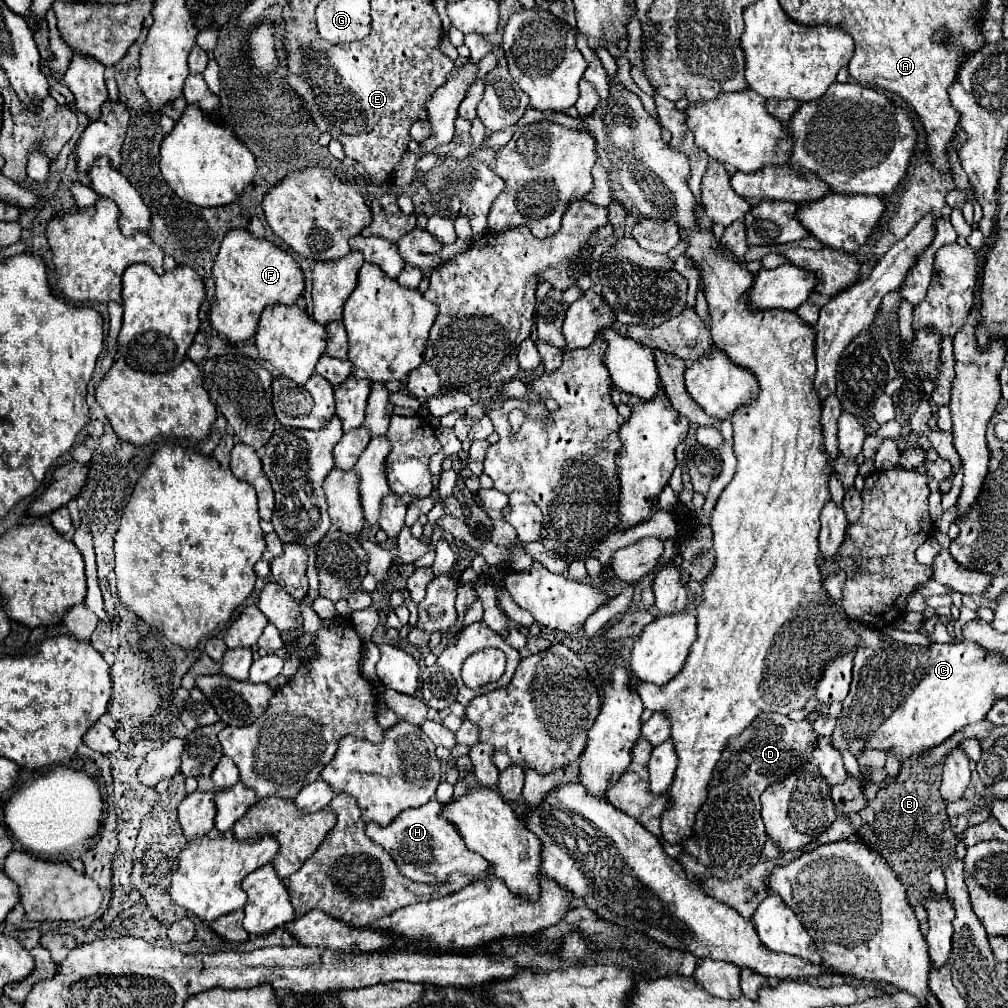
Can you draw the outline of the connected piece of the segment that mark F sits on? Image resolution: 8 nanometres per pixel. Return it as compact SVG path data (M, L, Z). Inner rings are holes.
M235 228L225 234L213 264L213 280L217 292L209 320L211 326L231 342L245 342L255 334L265 306L273 302L295 304L305 288L299 262L291 254L265 238L255 238L243 228Z

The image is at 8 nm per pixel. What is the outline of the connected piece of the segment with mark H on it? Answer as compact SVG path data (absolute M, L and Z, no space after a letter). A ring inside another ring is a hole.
M429 800L425 806L409 808L401 812L389 826L379 826L377 822L369 822L365 828L365 834L379 846L385 848L385 852L391 854L401 874L415 882L445 882L445 878L451 872L467 872L475 880L489 878L487 868L489 862L467 850L461 834L457 834L457 828L439 816L441 804L437 800Z

